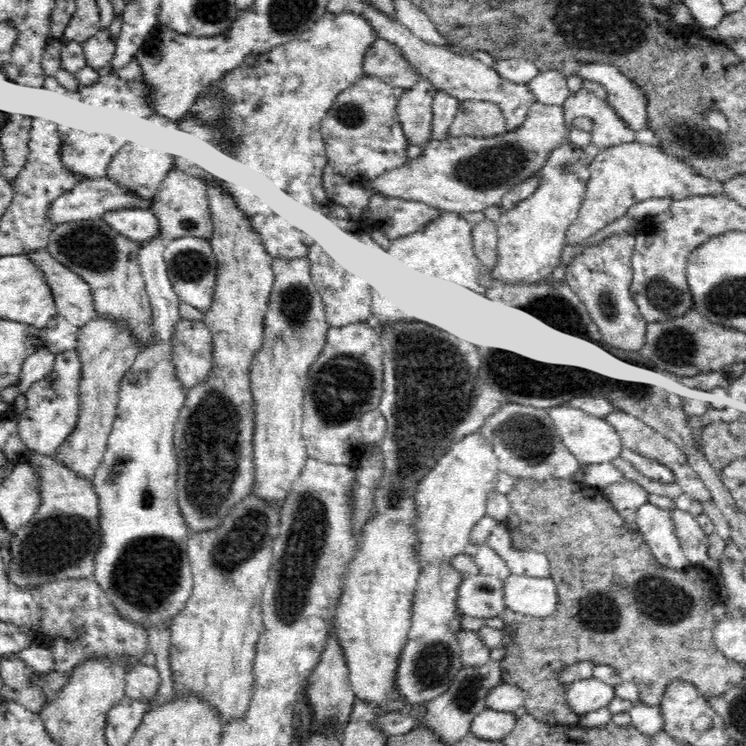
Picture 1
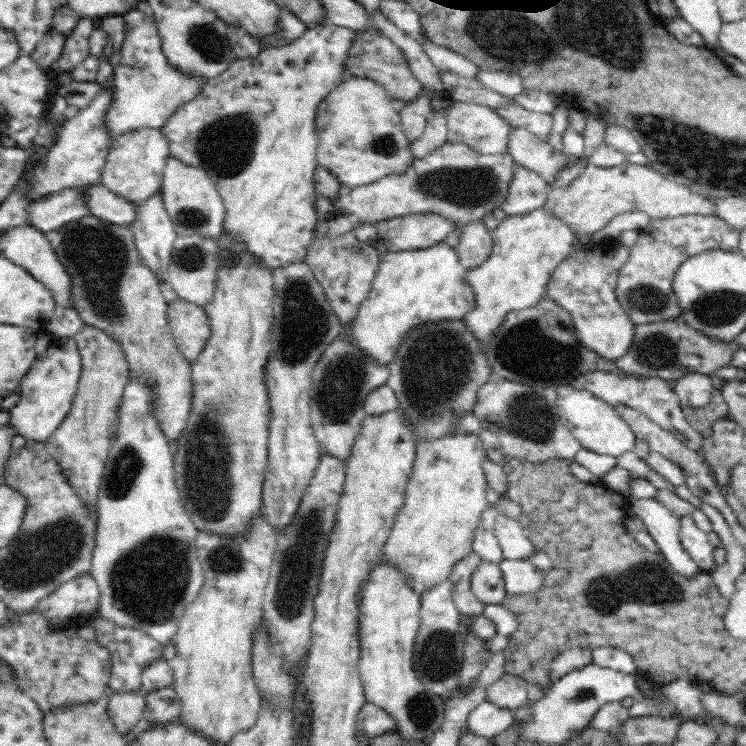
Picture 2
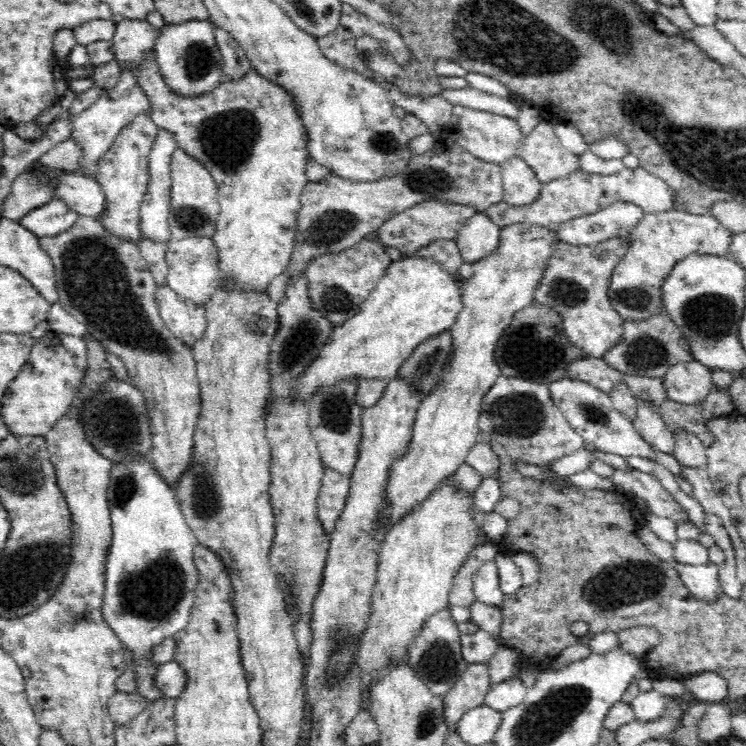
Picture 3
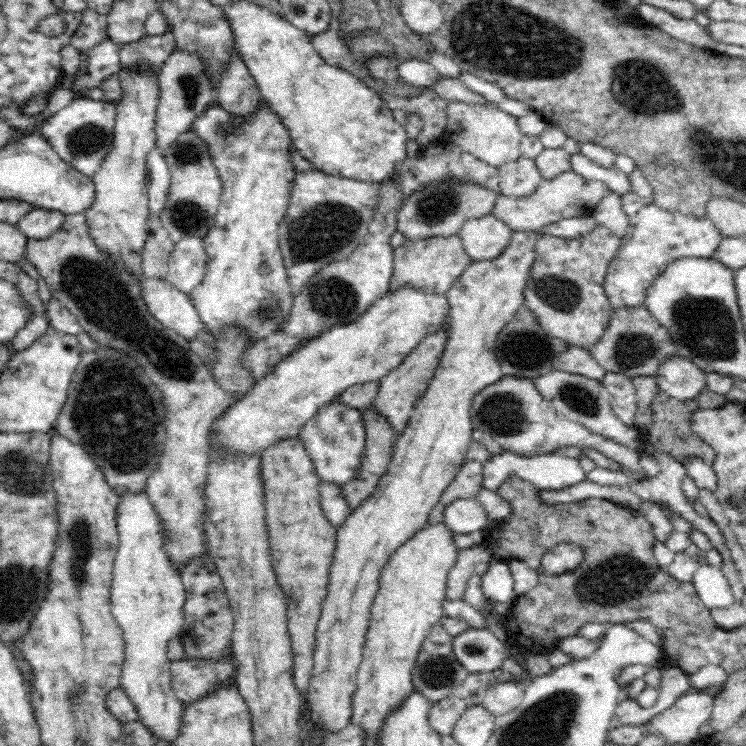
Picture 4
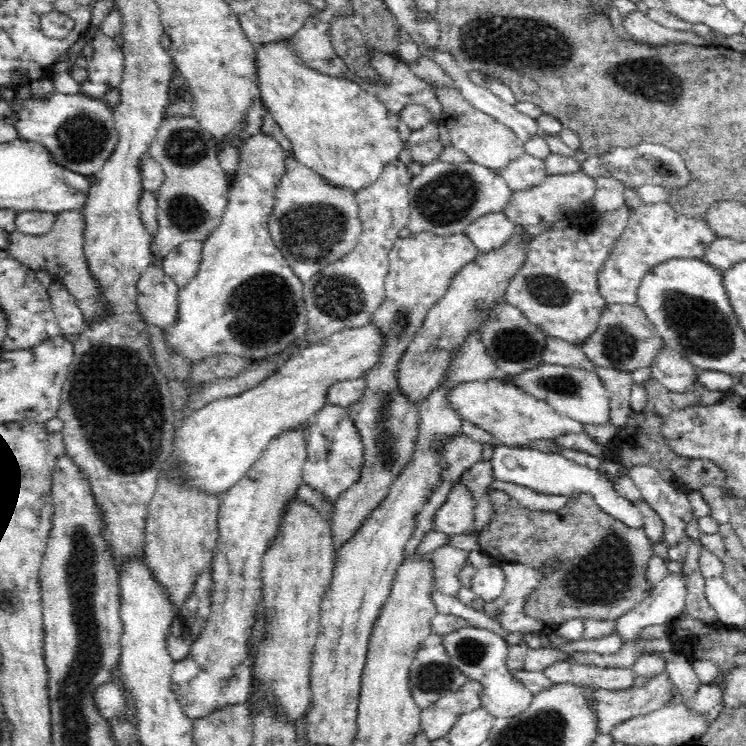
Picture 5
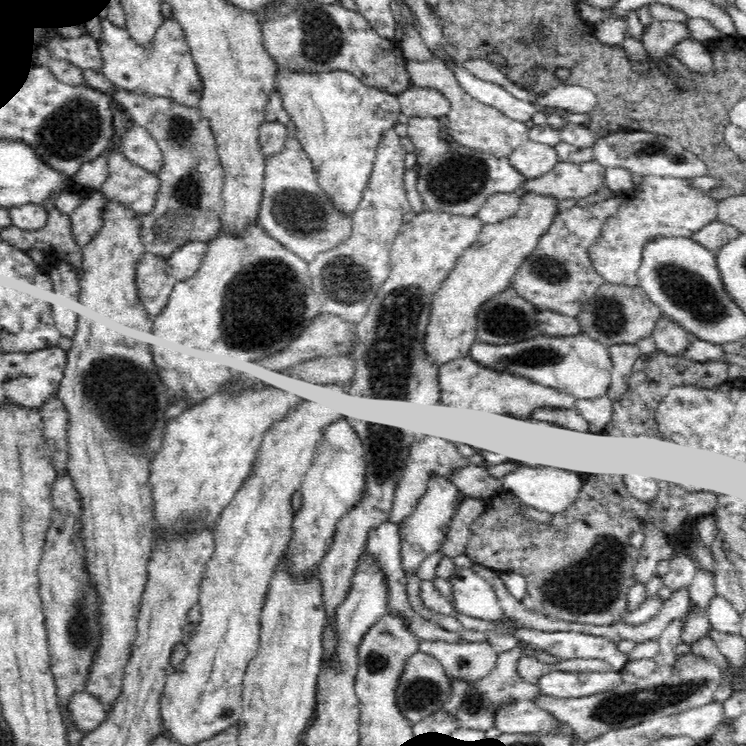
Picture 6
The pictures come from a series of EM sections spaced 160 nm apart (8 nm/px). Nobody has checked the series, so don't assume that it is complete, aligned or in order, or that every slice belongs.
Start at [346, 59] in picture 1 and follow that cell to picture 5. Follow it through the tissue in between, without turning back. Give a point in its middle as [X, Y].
[246, 302]

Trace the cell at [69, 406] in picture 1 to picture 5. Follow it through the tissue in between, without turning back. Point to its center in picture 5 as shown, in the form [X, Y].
[25, 385]

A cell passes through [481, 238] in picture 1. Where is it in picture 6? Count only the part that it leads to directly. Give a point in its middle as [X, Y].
[499, 207]

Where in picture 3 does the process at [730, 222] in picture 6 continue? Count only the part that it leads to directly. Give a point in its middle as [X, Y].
[737, 218]

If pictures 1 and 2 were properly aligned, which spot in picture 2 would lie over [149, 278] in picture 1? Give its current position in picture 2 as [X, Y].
[152, 271]

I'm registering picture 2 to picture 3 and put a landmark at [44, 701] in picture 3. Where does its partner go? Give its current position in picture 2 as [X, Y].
[44, 701]

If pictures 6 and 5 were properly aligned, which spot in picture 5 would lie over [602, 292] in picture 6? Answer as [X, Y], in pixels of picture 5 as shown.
[597, 312]

